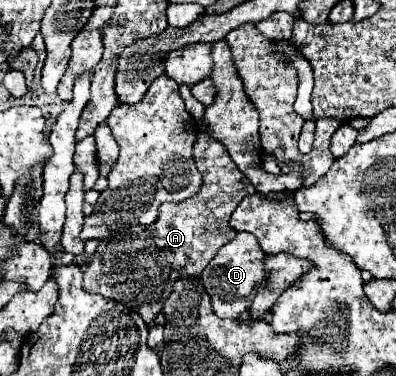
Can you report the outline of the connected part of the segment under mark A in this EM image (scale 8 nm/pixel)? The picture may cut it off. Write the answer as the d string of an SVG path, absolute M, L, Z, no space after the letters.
M208 134L198 136L198 140L194 144L194 160L196 160L198 170L202 172L202 186L200 186L198 194L194 194L194 196L190 196L190 198L186 198L186 200L182 200L178 204L160 206L158 220L154 224L150 224L150 226L132 226L120 238L104 238L104 240L100 240L100 244L98 244L94 256L92 256L92 262L84 270L82 288L86 292L100 294L104 298L122 302L124 306L136 310L144 318L144 322L152 322L156 318L156 314L162 310L164 298L172 290L172 282L178 276L200 276L200 272L216 256L218 248L224 246L224 242L230 242L234 238L236 230L232 230L230 224L228 224L230 214L240 204L240 200L244 196L248 196L248 194L254 194L256 188L236 168L230 154L226 152L226 148Z

